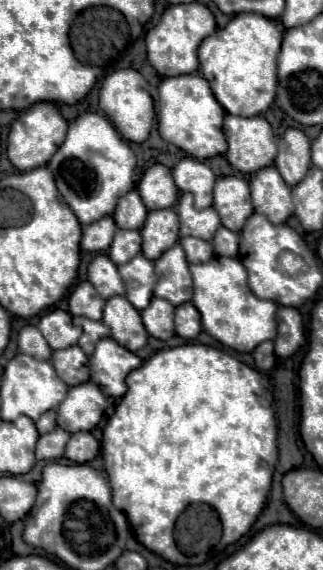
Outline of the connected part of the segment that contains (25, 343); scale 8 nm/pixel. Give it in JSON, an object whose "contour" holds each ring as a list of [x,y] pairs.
{"contour":[[[26,325],[18,333],[18,349],[22,353],[30,353],[32,357],[48,361],[52,355],[52,349],[46,345],[46,339],[34,325]]]}

